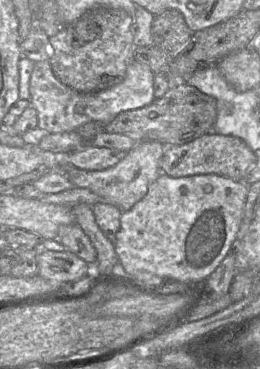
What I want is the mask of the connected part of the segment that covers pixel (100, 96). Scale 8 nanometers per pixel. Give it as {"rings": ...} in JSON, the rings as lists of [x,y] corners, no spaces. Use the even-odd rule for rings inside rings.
{"rings":[[[49,60],[39,61],[34,64],[30,79],[30,105],[37,111],[38,127],[48,133],[76,131],[91,121],[99,122],[103,129],[119,113],[147,106],[155,99],[154,76],[146,65],[133,60],[120,83],[104,90],[82,93],[61,83],[54,75]]]}

